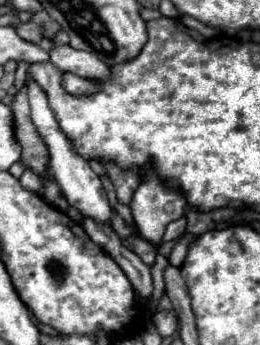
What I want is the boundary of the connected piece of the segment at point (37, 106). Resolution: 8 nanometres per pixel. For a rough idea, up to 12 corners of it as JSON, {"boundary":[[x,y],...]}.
{"boundary":[[27,72],[31,122],[75,210],[111,220],[99,176],[61,132],[45,90]]}

